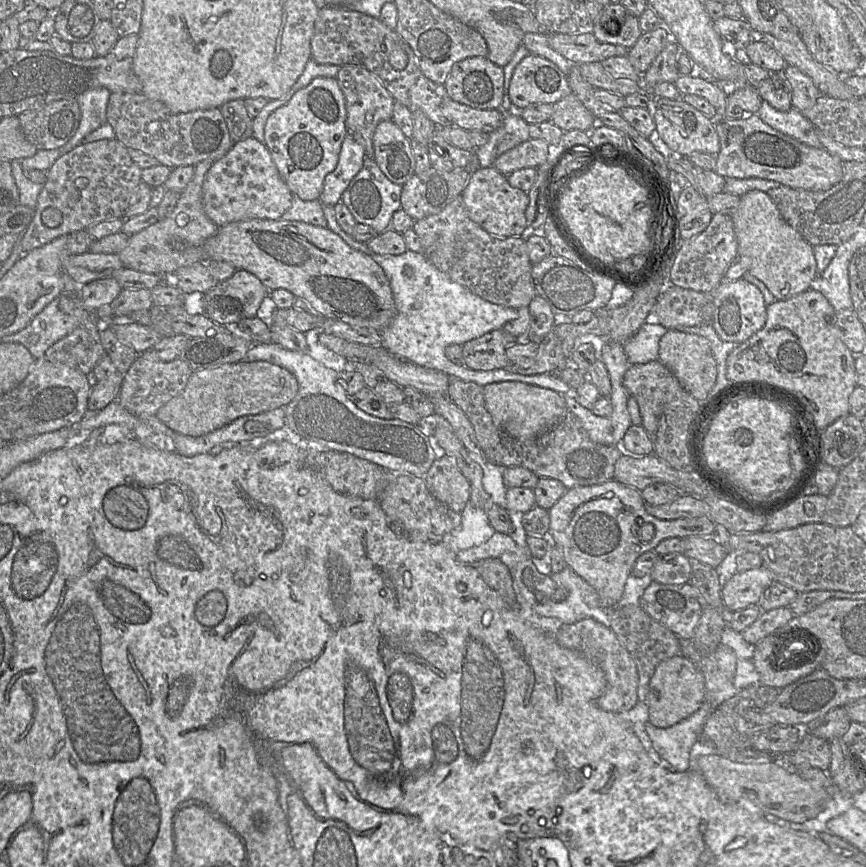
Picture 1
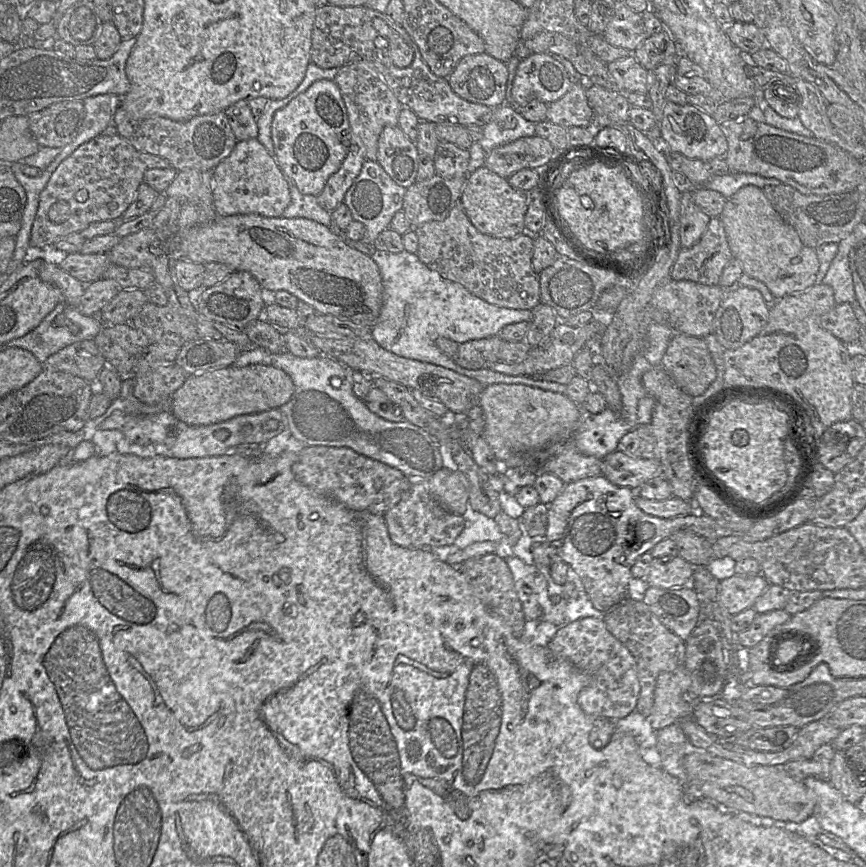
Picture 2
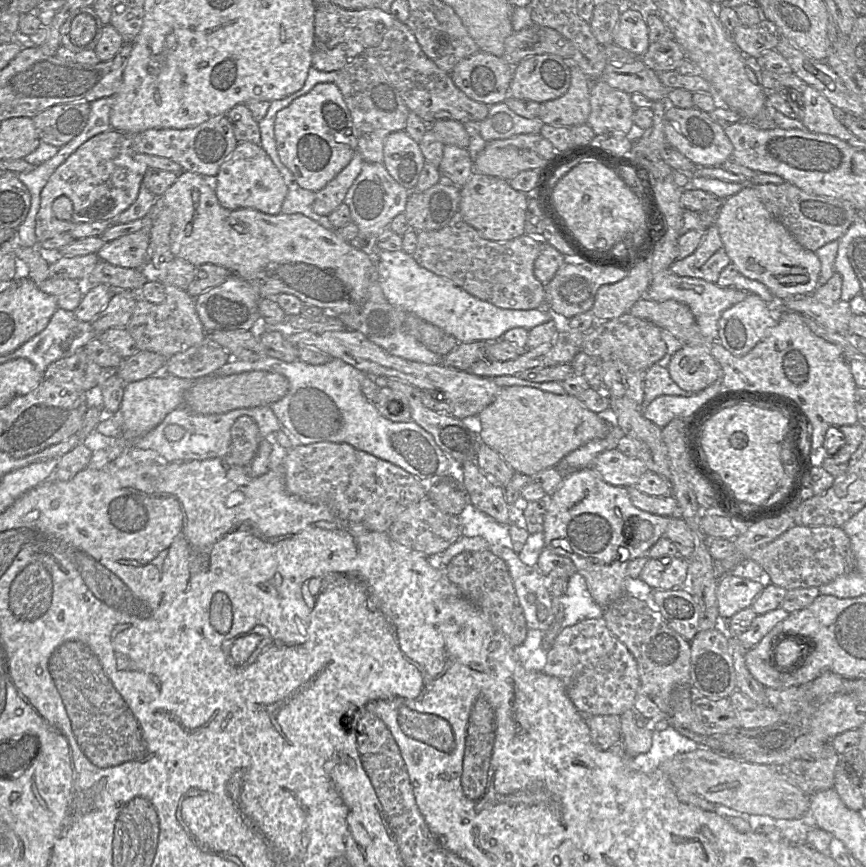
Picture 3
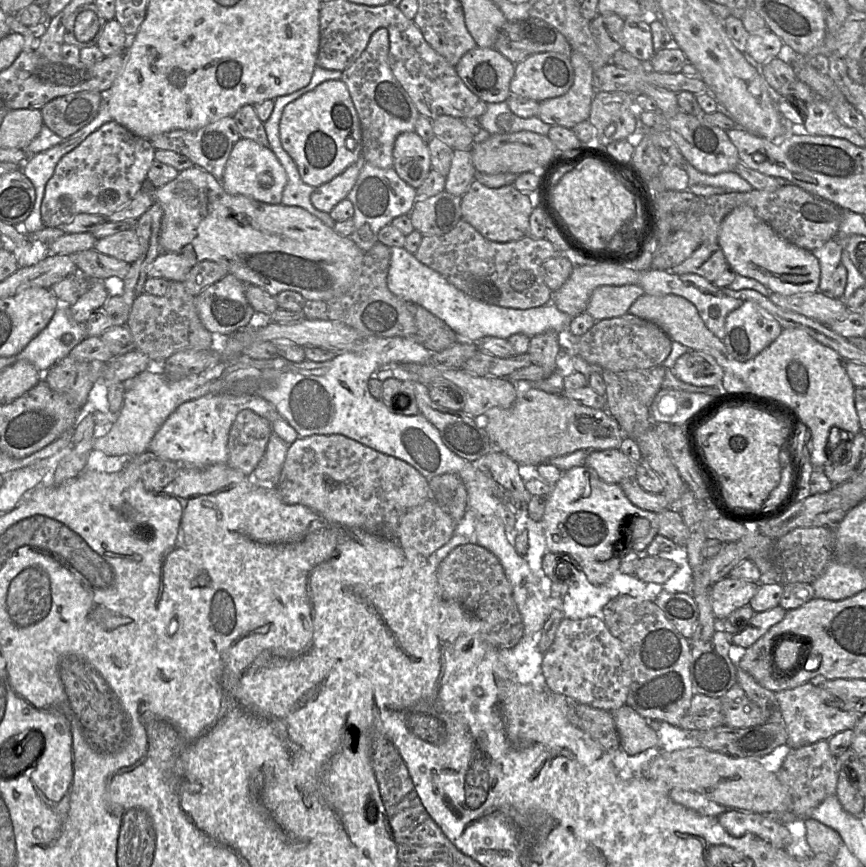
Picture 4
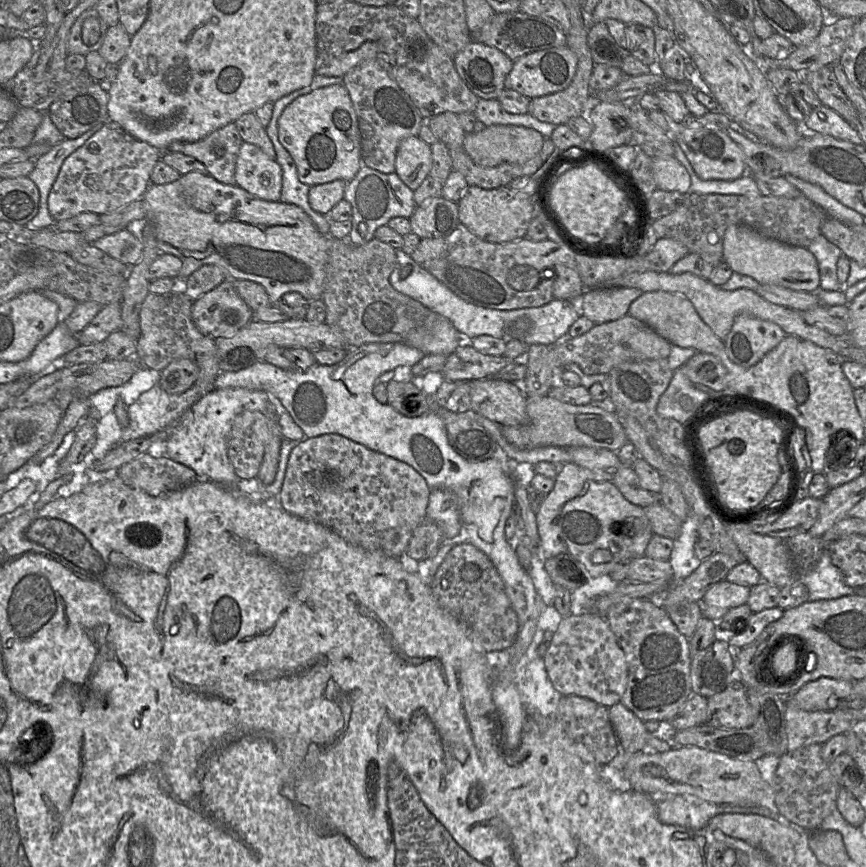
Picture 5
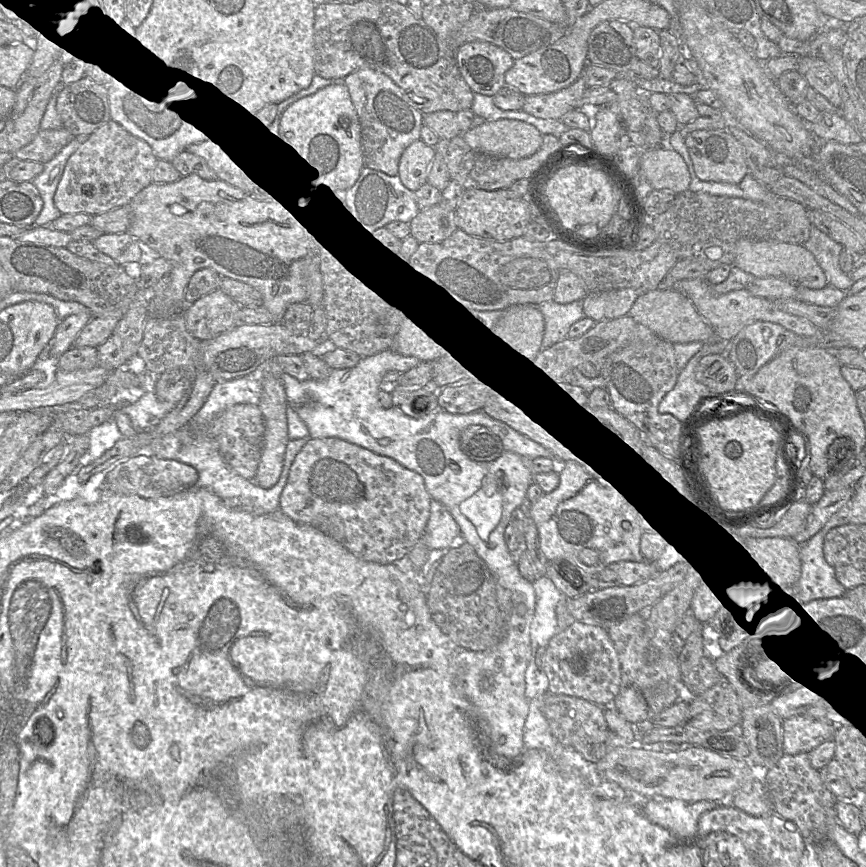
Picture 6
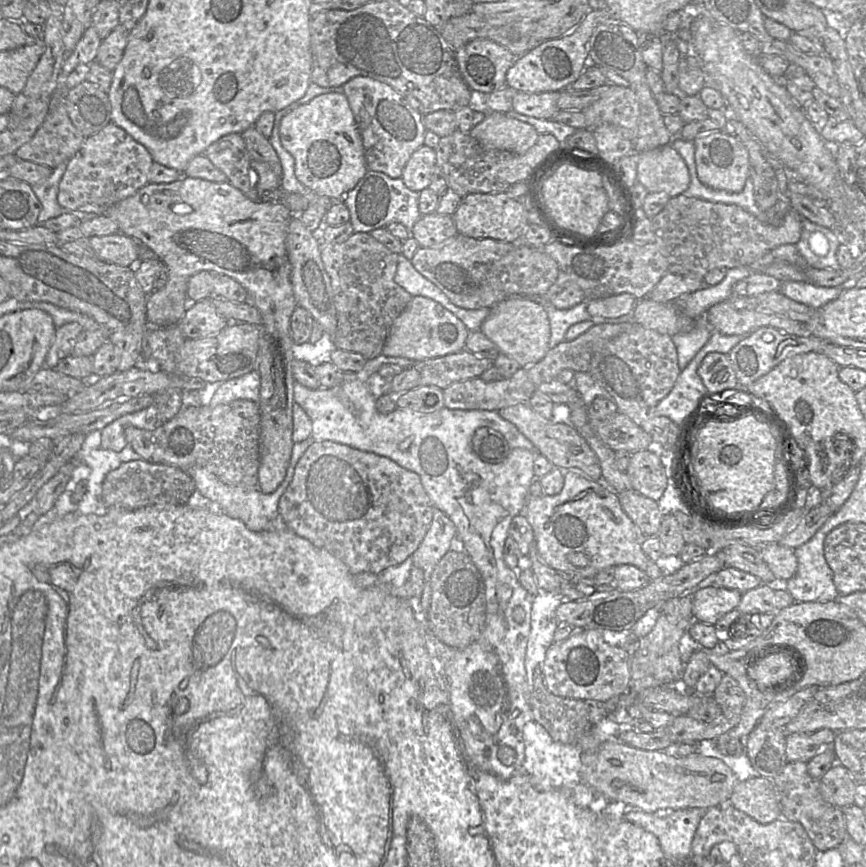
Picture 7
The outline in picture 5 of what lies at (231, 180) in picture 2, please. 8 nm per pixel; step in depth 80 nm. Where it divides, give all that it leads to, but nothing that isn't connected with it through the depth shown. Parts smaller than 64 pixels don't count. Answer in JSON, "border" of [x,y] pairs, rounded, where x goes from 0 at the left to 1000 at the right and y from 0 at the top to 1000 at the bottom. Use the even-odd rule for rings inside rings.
{"border":[[[281,164],[273,185],[271,212],[299,230],[320,233],[326,218],[326,195],[298,168]]]}

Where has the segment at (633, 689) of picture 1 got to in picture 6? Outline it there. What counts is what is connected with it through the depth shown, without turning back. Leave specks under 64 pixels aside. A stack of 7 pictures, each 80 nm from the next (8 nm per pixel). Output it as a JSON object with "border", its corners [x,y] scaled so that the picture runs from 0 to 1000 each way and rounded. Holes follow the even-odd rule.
{"border":[[[664,716],[636,736],[627,760],[634,797],[665,803],[695,815],[708,814],[718,785],[717,764],[702,725]]]}

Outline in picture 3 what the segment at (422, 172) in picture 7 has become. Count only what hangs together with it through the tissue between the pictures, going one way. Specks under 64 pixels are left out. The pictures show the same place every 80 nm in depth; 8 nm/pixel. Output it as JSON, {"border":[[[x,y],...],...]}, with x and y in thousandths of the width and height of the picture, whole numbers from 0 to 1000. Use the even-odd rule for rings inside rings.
{"border":[[[468,151],[450,153],[442,170],[442,190],[453,205],[476,220],[491,188],[484,166]]]}

